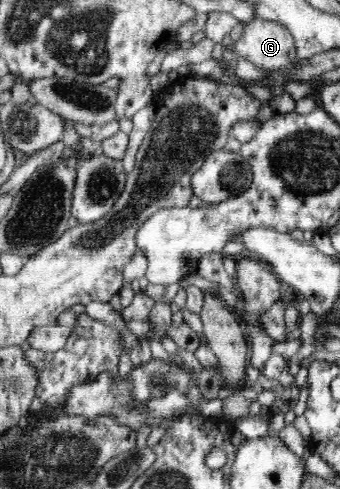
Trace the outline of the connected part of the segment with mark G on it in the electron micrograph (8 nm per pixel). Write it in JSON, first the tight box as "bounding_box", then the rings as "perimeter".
{"bounding_box":[233,17,296,72],"perimeter":[[[260,17],[243,23],[243,33],[233,47],[239,56],[266,72],[287,68],[296,59],[292,33],[284,25]]]}

